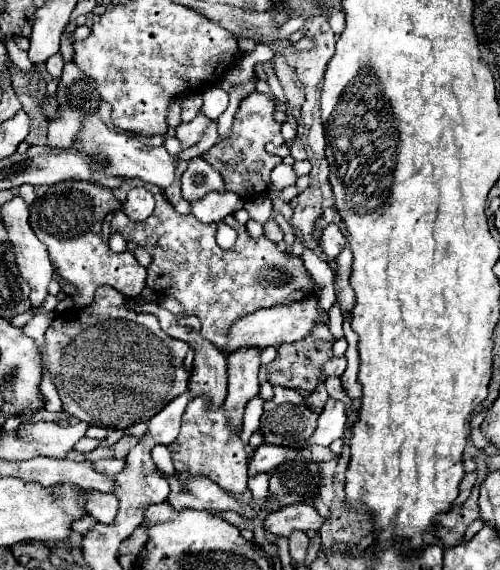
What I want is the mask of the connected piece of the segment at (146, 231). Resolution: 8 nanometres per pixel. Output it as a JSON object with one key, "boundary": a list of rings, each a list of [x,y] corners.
{"boundary":[[[128,179],[122,187],[114,189],[114,195],[124,203],[128,191],[134,187],[146,187],[156,199],[156,209],[142,223],[130,221],[122,209],[116,209],[110,223],[112,231],[120,231],[126,241],[144,245],[150,251],[152,265],[148,267],[146,285],[160,295],[178,299],[184,313],[196,315],[202,323],[202,337],[222,349],[224,355],[228,355],[228,331],[238,317],[250,315],[262,307],[302,299],[316,289],[302,259],[278,251],[278,247],[266,237],[260,237],[258,241],[250,239],[246,227],[240,225],[234,215],[224,217],[222,223],[234,227],[238,239],[230,251],[222,251],[214,239],[218,223],[202,225],[194,215],[176,213],[158,187],[144,183],[142,179]]]}

